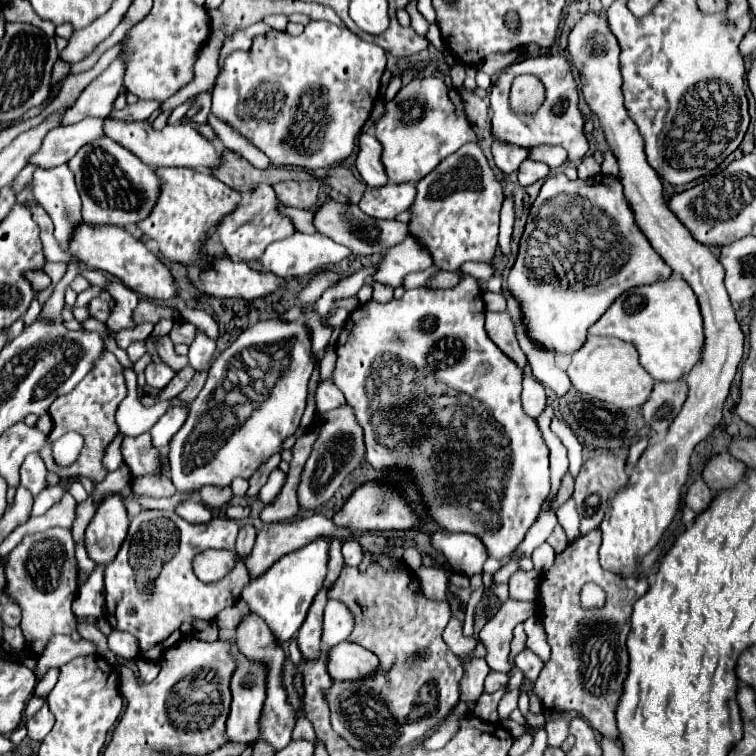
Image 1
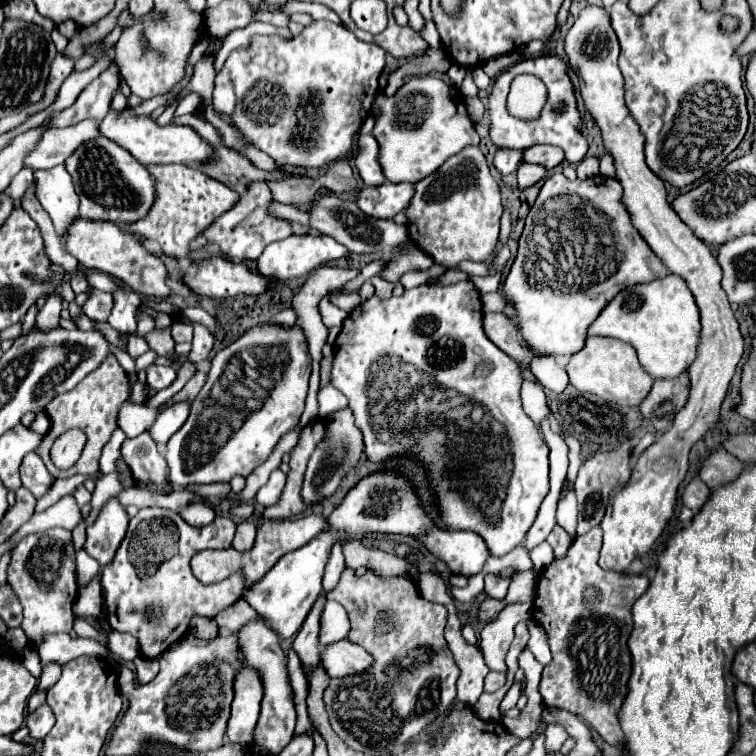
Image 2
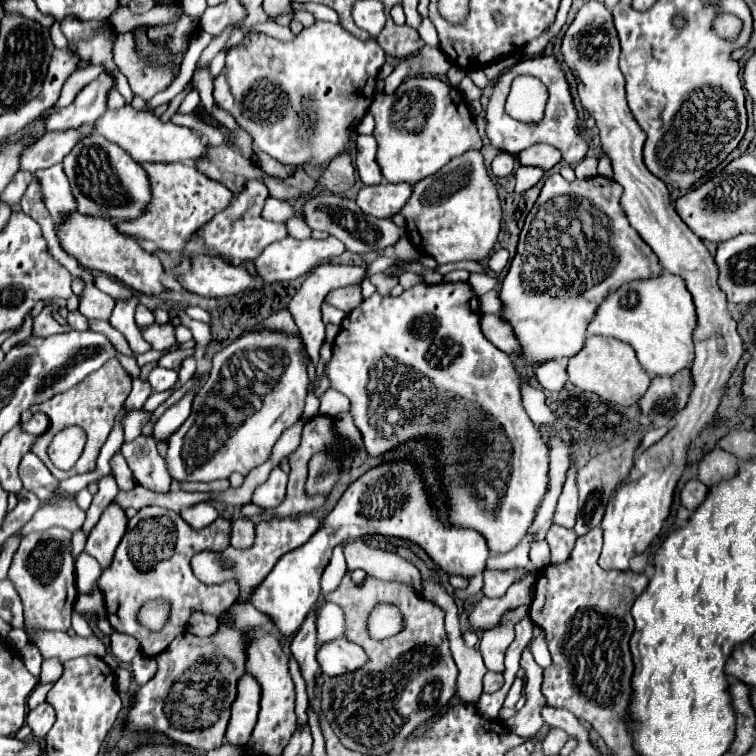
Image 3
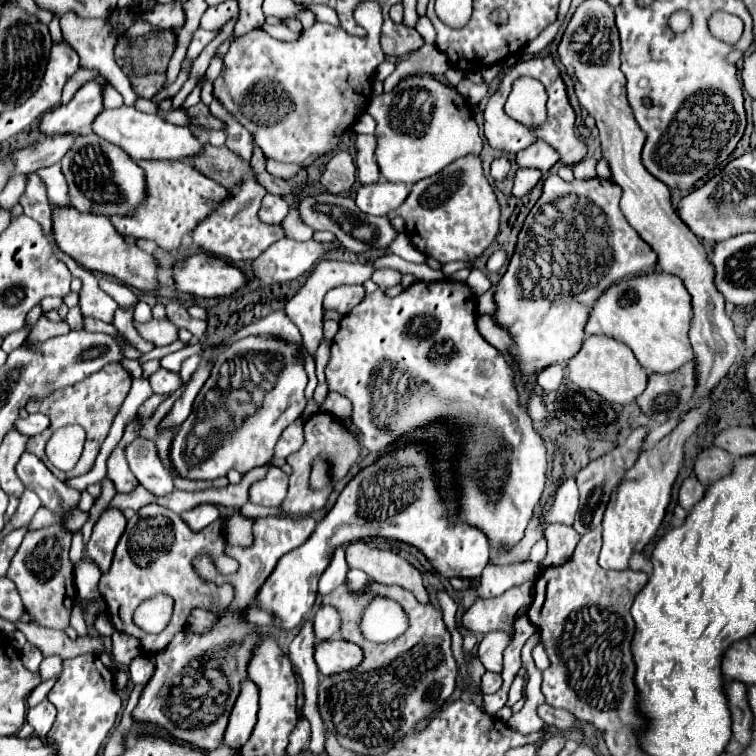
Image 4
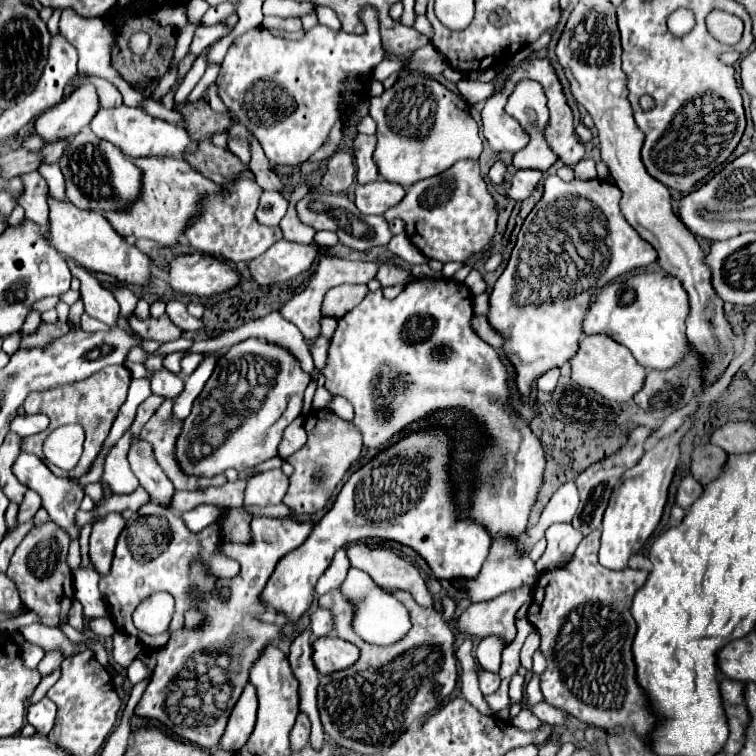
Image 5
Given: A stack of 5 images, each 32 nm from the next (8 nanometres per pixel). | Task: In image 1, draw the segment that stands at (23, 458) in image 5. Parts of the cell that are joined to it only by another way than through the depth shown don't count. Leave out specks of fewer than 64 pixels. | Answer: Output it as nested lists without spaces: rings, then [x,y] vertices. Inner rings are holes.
[[[32,454],[24,460],[20,468],[20,486],[28,488],[32,494],[40,494],[46,480],[46,466],[38,454]]]

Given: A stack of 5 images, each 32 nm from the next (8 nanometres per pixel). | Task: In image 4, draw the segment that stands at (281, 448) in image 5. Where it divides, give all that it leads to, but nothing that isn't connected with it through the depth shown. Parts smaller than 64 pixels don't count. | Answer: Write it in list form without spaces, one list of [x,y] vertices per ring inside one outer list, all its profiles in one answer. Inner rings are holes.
[[[298,418],[294,424],[290,424],[282,432],[282,436],[280,436],[280,440],[278,440],[276,448],[274,448],[274,458],[288,458],[292,452],[296,452],[304,444],[302,428],[304,428],[304,420]]]

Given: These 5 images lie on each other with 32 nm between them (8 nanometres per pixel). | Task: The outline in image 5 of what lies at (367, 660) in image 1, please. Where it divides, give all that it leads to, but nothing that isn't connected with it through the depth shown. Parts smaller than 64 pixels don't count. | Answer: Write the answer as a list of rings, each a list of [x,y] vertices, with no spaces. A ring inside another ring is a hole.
[[[326,636],[324,640],[314,640],[314,664],[320,674],[332,674],[346,670],[358,662],[360,650],[336,636]]]

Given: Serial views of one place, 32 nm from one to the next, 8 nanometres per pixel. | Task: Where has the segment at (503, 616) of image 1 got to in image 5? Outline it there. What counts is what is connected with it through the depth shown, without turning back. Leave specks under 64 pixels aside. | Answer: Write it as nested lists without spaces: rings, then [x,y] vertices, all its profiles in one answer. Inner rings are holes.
[[[486,636],[476,648],[476,660],[484,670],[498,672],[500,662],[502,662],[500,660],[502,650],[504,650],[504,642],[498,636]]]

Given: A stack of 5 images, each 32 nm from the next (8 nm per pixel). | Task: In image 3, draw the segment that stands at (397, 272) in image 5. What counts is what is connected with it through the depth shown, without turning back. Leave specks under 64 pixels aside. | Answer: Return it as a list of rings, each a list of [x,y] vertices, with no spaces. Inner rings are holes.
[[[374,274],[374,276],[370,276],[370,282],[376,286],[378,294],[388,296],[390,290],[398,284],[398,276],[390,276],[390,274]]]

